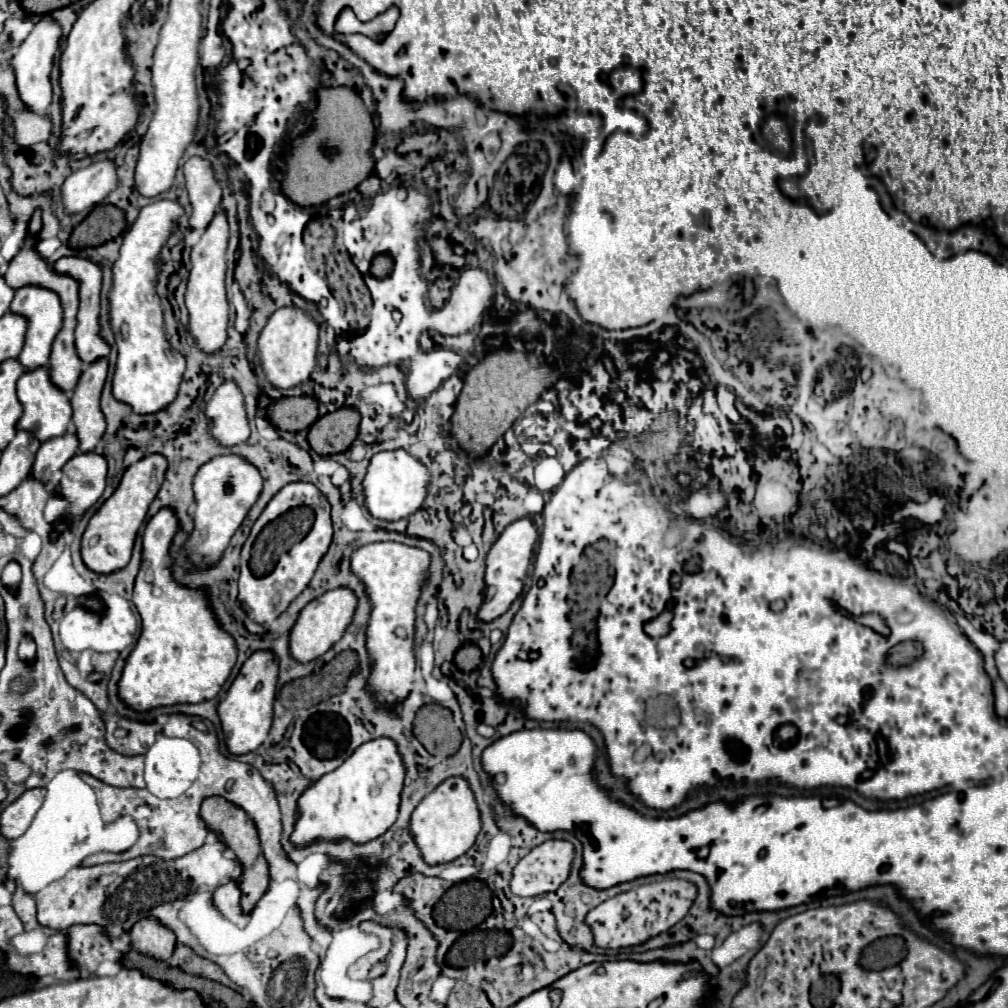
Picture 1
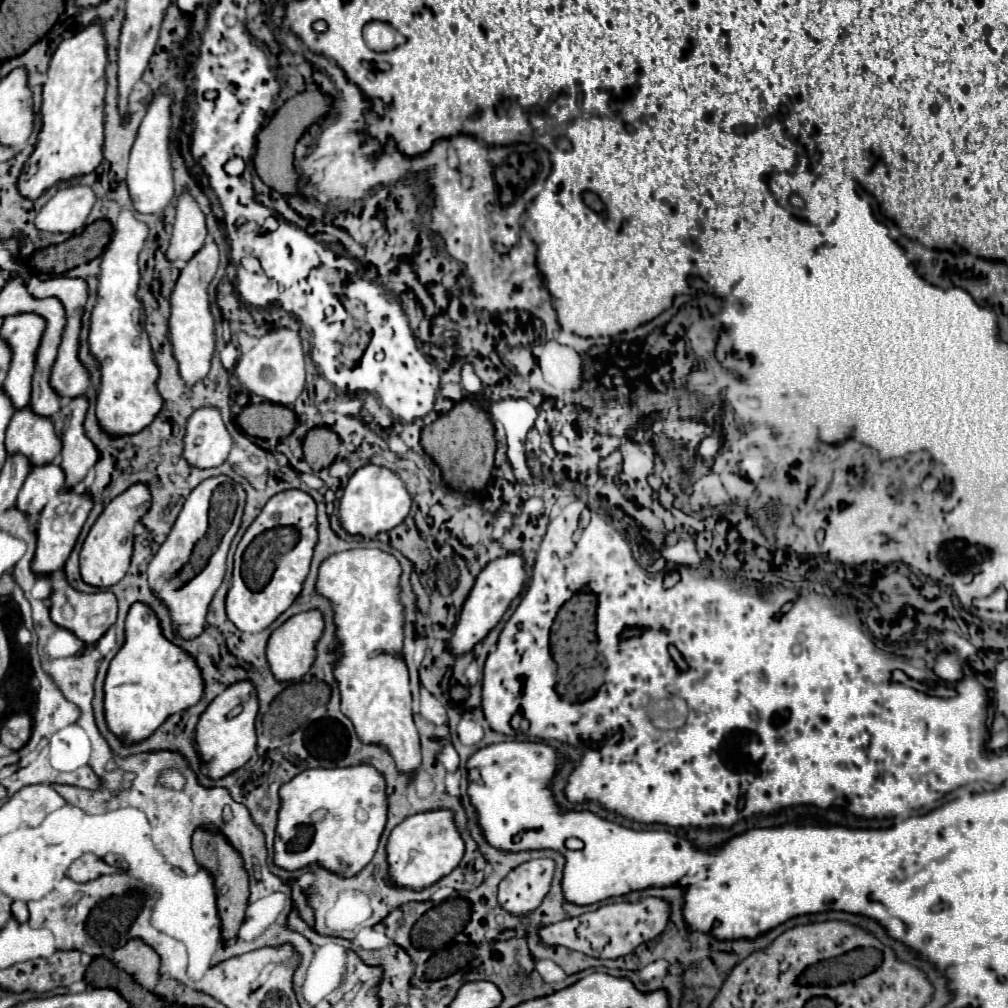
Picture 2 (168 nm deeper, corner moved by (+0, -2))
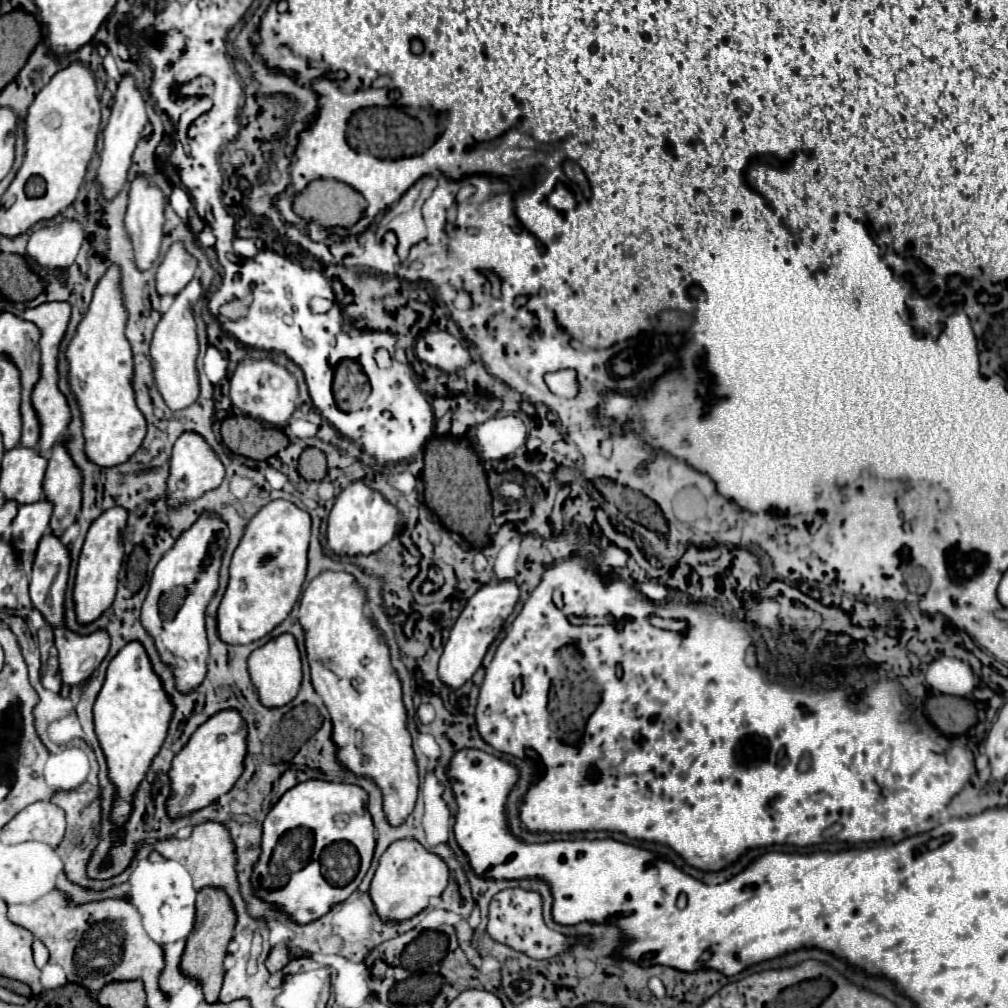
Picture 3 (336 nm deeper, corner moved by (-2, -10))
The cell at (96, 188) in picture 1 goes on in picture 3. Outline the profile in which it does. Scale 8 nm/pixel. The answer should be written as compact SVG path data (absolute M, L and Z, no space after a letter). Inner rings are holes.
M62 220L56 226L46 226L32 232L28 240L28 258L46 272L62 272L74 262L84 242L84 230L78 220Z

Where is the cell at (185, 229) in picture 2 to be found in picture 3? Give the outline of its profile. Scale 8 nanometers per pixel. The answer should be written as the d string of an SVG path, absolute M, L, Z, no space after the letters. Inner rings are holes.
M174 242L158 266L156 290L160 296L178 294L196 274L198 260L186 250L184 242Z

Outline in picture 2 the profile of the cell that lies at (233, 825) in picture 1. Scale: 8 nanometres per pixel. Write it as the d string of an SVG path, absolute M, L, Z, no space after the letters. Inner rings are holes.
M202 828L196 830L192 836L192 850L196 856L196 864L200 868L206 868L214 876L214 890L216 890L216 906L218 906L218 916L220 916L220 936L222 942L228 942L236 938L238 928L242 926L246 918L246 908L248 908L248 874L242 866L240 854L218 834L206 832Z

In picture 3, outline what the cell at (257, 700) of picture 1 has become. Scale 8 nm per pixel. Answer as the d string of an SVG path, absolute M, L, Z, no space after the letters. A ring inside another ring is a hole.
M234 708L220 710L212 718L208 718L190 738L190 742L176 754L172 768L170 768L170 780L174 796L168 806L170 816L188 814L190 810L200 810L202 806L208 806L214 802L214 798L220 798L226 794L236 780L244 772L244 758L246 758L246 746L248 746L248 724L244 722L242 714Z

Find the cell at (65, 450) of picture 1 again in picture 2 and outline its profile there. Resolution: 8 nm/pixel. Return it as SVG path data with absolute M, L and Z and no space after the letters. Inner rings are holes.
M58 464L34 466L18 494L16 508L22 514L36 516L52 496L60 494L62 488L64 488L64 472Z

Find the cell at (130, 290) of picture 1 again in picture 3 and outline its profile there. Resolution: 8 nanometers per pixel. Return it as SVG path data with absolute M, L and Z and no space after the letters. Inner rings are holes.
M112 264L94 288L90 308L78 324L66 352L70 364L70 388L82 406L86 454L102 468L126 462L140 448L146 436L146 418L136 406L136 394L132 386L134 356L124 334L126 320L128 310L124 306L122 294L122 270L118 264Z

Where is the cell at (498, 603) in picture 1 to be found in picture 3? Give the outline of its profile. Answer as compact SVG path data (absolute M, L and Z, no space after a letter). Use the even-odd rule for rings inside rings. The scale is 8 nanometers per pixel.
M500 580L496 584L484 584L478 592L466 602L462 614L458 616L448 642L444 644L444 652L440 658L440 680L450 688L460 688L472 674L480 668L482 658L488 646L494 642L496 634L500 632L504 620L512 614L520 596L520 588L514 580Z

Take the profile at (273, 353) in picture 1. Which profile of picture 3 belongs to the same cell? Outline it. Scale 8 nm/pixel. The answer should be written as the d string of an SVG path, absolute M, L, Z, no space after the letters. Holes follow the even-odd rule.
M270 358L240 362L230 376L230 400L244 414L250 414L254 420L260 420L268 426L284 424L298 406L298 384L296 378L276 364Z

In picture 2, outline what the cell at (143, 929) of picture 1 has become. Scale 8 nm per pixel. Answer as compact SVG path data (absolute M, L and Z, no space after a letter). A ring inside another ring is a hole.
M130 940L124 948L114 950L110 962L126 974L130 974L136 984L140 984L148 992L154 992L158 984L160 958L150 946L146 946L140 940Z

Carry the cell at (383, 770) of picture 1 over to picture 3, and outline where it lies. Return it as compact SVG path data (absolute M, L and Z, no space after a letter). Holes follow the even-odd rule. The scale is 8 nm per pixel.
M306 780L288 790L264 820L262 858L252 872L252 886L254 880L262 886L254 888L256 894L266 902L280 904L300 924L320 918L330 910L330 906L334 906L334 902L346 900L360 886L376 848L376 828L366 804L368 792L356 784Z

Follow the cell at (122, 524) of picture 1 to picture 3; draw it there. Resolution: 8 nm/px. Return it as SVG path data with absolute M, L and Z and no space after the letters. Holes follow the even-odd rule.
M114 506L106 510L98 520L94 520L86 534L86 542L78 560L76 586L74 586L76 616L78 616L78 622L82 624L96 620L102 614L102 610L106 610L114 602L116 586L118 586L118 572L124 560L122 530L126 528L126 524L128 524L128 510L122 506Z

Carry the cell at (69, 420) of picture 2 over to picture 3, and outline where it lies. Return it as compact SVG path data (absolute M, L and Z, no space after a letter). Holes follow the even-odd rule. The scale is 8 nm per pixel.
M62 442L52 448L44 490L46 498L54 502L50 528L54 534L62 536L64 530L76 520L82 502L82 470L74 464Z

